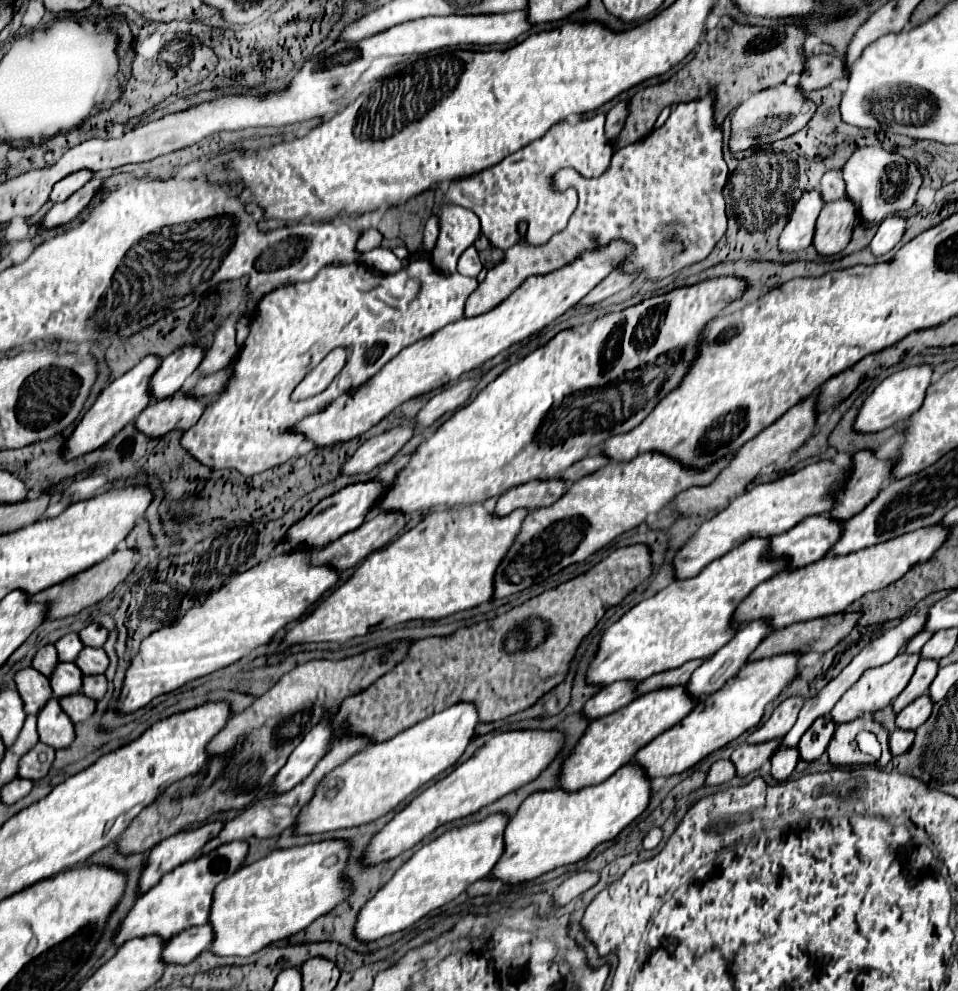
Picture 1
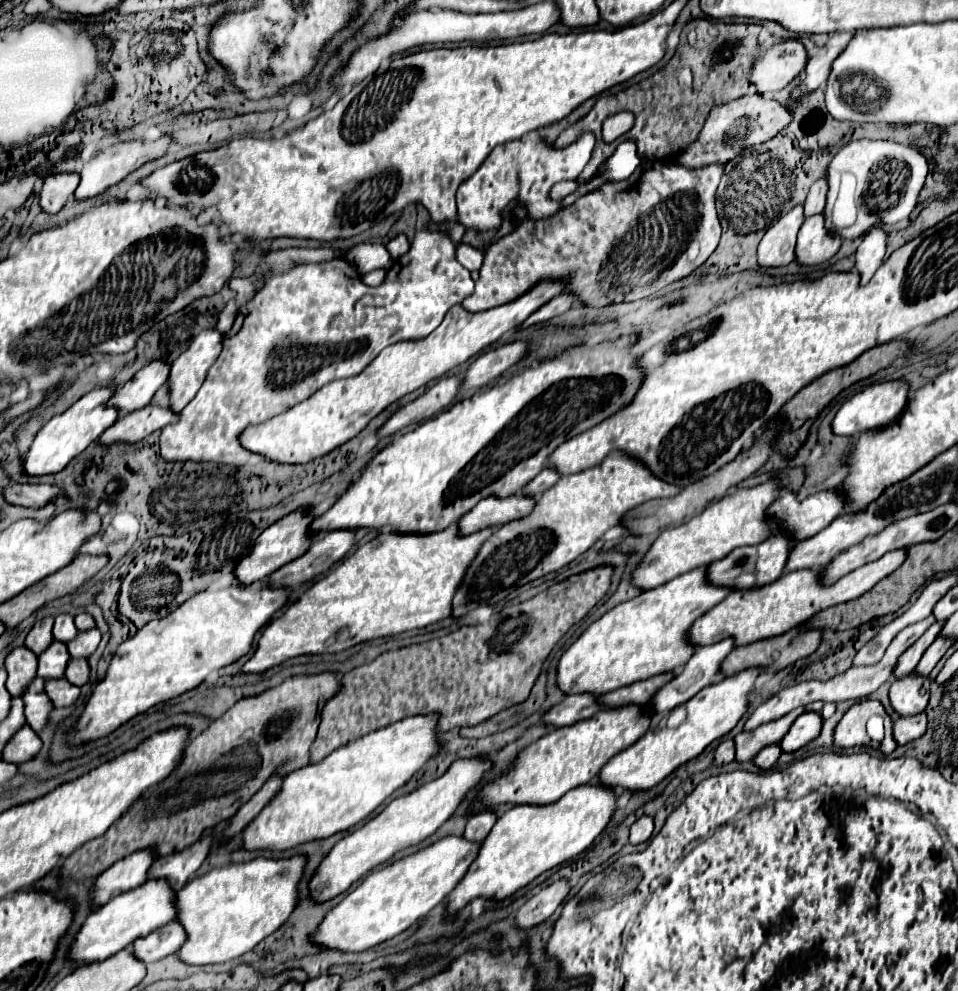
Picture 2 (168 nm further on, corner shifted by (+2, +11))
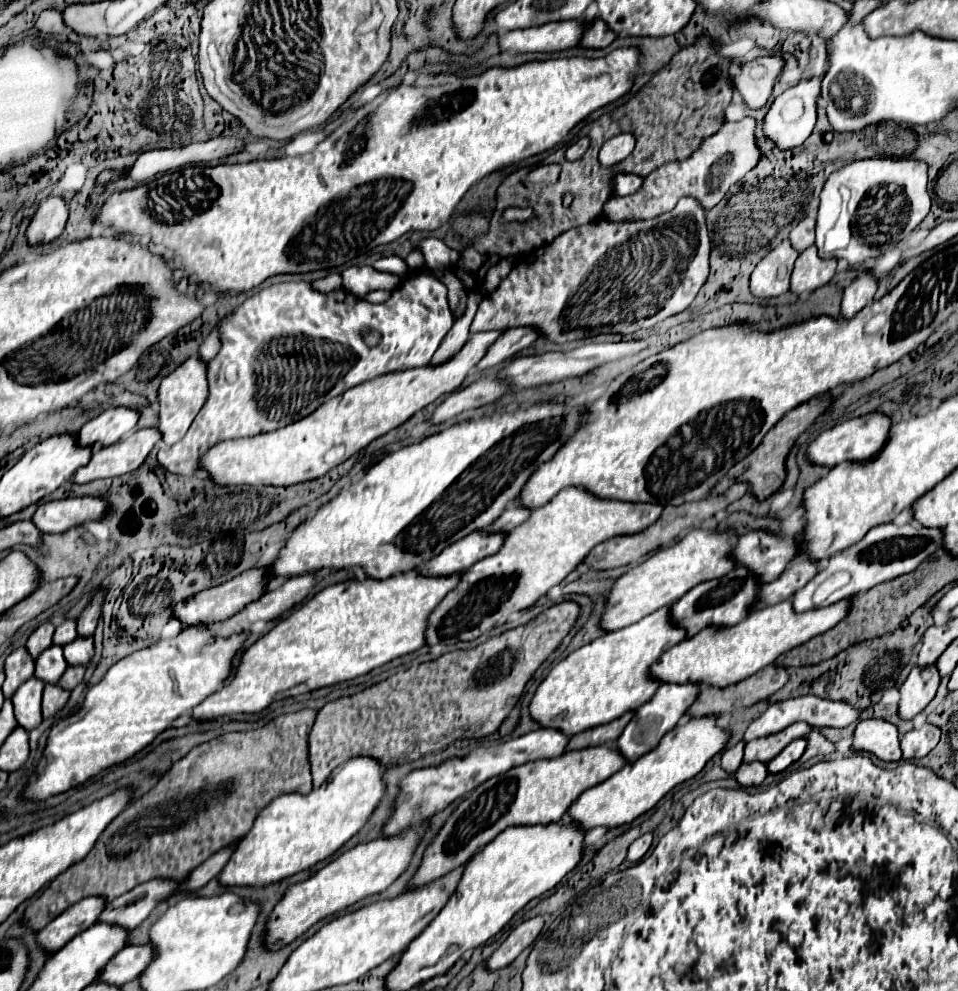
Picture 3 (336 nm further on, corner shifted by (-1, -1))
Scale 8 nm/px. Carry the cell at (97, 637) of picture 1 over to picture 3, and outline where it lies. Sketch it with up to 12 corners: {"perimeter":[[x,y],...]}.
{"perimeter":[[103,592],[77,618],[79,636],[93,636]]}

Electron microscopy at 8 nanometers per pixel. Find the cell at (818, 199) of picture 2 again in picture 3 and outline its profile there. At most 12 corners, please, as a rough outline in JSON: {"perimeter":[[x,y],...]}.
{"perimeter":[[805,216],[789,234],[801,252],[815,242],[815,216]]}

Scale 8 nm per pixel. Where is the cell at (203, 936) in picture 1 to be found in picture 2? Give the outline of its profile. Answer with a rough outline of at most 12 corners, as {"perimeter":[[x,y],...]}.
{"perimeter":[[178,922],[136,938],[134,958],[144,964],[172,956],[186,940]]}

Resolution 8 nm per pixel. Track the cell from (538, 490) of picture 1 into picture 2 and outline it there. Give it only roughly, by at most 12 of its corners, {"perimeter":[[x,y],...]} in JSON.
{"perimeter":[[484,498],[464,518],[460,534],[500,528],[530,514],[534,498]]}

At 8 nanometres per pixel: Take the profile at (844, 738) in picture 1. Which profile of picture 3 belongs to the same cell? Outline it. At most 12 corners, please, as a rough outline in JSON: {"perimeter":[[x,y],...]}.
{"perimeter":[[883,718],[861,720],[853,750],[901,760],[897,728]]}

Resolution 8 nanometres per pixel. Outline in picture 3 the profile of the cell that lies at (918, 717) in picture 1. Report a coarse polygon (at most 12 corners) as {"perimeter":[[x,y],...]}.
{"perimeter":[[915,666],[899,688],[899,718],[913,720],[939,686],[935,666]]}

